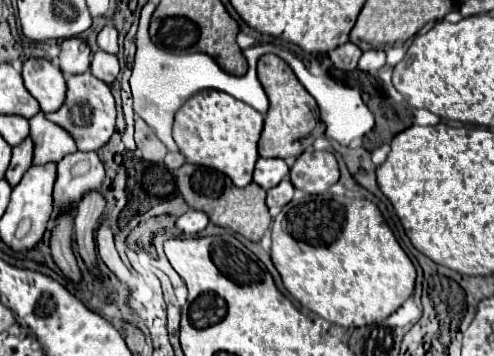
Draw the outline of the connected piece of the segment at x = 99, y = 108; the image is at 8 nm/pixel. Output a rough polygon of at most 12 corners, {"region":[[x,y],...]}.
{"region":[[90,70],[68,76],[66,102],[48,120],[78,150],[102,148],[116,130],[110,86]]}

